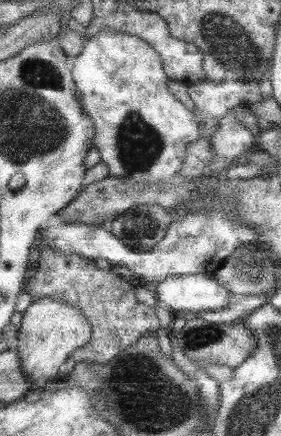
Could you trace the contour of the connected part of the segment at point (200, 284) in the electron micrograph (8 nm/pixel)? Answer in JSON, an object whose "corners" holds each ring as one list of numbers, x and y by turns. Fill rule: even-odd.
{"corners":[[205,274,167,276,160,284,149,288,157,304,171,310,221,310,232,299,223,285]]}

